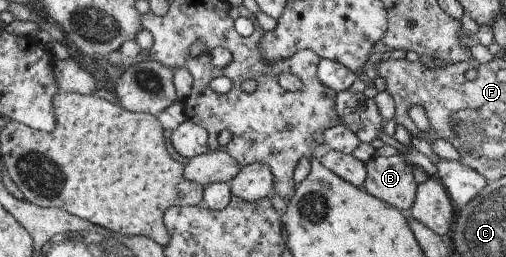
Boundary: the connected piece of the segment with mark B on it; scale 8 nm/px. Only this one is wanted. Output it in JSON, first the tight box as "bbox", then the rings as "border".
{"bbox":[362,154,417,213],"border":[[[402,154],[391,157],[374,156],[365,162],[367,177],[362,188],[376,198],[398,207],[405,213],[408,213],[411,206],[414,204],[414,199],[417,193],[417,184],[412,175],[413,165],[407,161],[408,157]]]}

